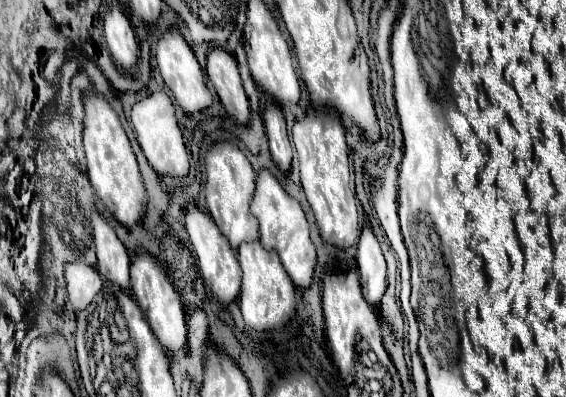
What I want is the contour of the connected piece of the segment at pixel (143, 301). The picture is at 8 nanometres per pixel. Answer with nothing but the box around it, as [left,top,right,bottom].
[131,252,187,356]

